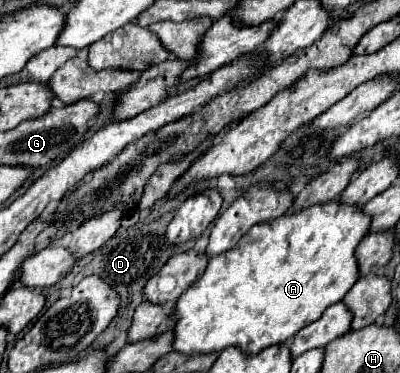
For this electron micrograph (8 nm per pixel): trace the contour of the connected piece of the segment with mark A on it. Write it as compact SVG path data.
M333 198L325 204L315 204L311 208L305 208L301 212L293 212L293 214L285 214L285 216L279 216L275 220L269 220L269 222L261 222L261 224L255 224L241 240L235 248L227 250L225 254L219 254L215 258L211 258L205 274L193 284L189 286L183 296L179 298L177 302L177 312L175 312L175 342L173 342L173 348L179 350L179 352L185 352L185 354L207 354L207 352L217 352L217 350L225 350L227 346L239 346L243 352L247 354L255 354L267 346L273 346L273 344L281 344L281 342L287 342L289 338L293 338L301 328L305 328L307 324L315 322L321 318L323 310L329 308L331 304L343 300L343 296L353 288L353 284L359 280L359 266L357 266L357 258L355 258L355 248L359 246L359 242L365 238L365 234L369 232L369 224L371 224L371 216L361 212L361 208L353 206L353 204L343 204L339 198Z

